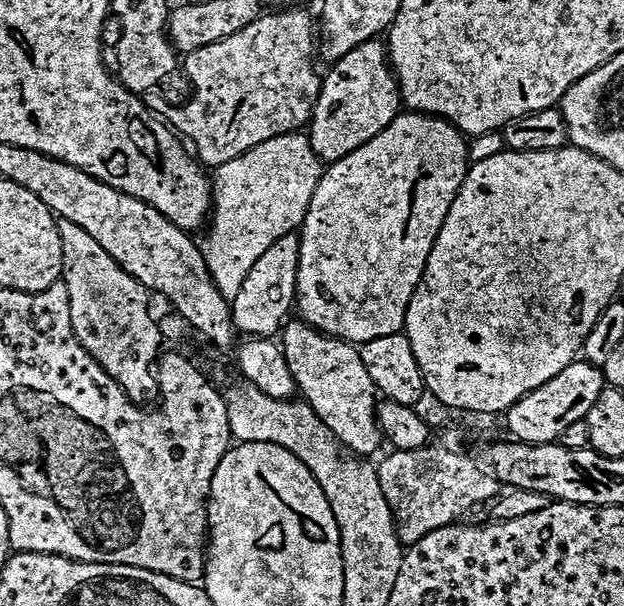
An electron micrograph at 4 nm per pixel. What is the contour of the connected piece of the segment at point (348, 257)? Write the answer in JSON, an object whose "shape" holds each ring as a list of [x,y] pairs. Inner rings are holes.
{"shape":[[[411,110],[401,111],[382,131],[374,134],[370,142],[358,146],[341,160],[333,160],[321,171],[320,181],[314,190],[314,198],[310,198],[308,213],[304,215],[304,222],[298,229],[300,249],[298,250],[298,274],[296,275],[295,311],[299,319],[305,324],[311,324],[325,336],[335,336],[337,340],[346,340],[357,346],[365,344],[370,338],[382,338],[382,334],[394,334],[404,327],[404,315],[412,297],[412,291],[420,285],[420,278],[424,274],[426,258],[432,249],[434,238],[446,218],[446,210],[450,210],[450,202],[454,202],[456,192],[462,186],[464,176],[468,172],[470,161],[468,158],[468,140],[465,133],[455,128],[450,121],[439,116],[429,116],[423,112]]]}

